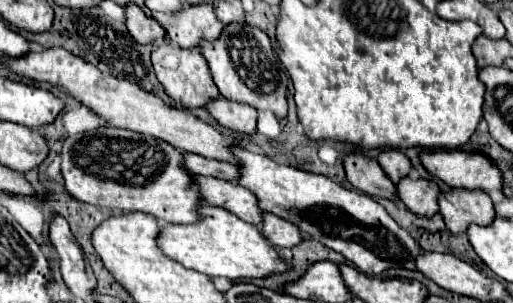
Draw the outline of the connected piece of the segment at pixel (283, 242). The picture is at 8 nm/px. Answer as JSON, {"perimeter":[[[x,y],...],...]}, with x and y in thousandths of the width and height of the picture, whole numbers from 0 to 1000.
{"perimeter":[[[515,706],[511,766],[542,818],[573,818],[577,805],[585,805],[593,792],[589,766],[577,739],[561,733],[538,706]]]}

